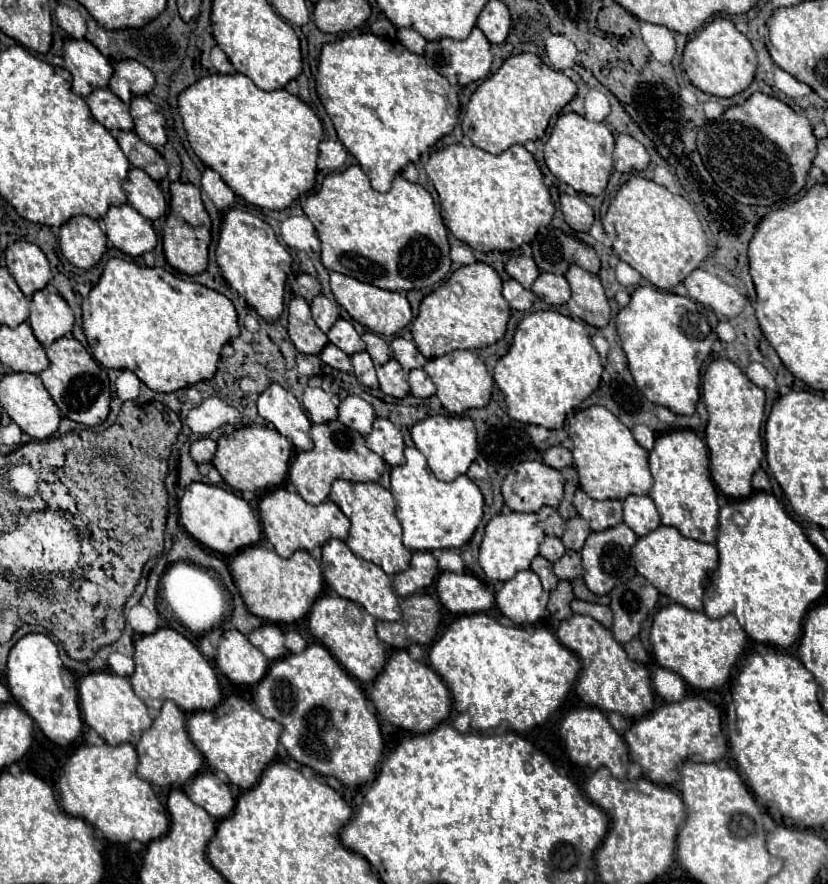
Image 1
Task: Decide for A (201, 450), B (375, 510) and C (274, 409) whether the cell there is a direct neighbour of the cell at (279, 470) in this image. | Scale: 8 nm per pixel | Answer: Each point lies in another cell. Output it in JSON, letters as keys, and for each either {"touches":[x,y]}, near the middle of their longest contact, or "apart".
{"A":{"touches":[215,451]},"B":"apart","C":{"touches":[283,436]}}

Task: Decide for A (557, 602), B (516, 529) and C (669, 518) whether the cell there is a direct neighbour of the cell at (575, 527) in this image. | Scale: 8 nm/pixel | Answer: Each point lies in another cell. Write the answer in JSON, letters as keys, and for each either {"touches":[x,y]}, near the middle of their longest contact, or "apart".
{"A":"apart","B":"apart","C":"apart"}

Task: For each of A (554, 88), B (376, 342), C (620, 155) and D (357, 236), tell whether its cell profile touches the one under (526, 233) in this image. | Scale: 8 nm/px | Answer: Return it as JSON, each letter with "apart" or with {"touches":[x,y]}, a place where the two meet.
{"A":{"touches":[491,152]},"B":"apart","C":"apart","D":{"touches":[443,220]}}

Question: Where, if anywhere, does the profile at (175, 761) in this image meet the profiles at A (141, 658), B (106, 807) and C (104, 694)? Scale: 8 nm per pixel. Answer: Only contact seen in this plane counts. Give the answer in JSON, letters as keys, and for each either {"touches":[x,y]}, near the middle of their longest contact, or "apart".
{"A":{"touches":[175,704]},"B":{"touches":[137,767]},"C":{"touches":[144,730]}}

